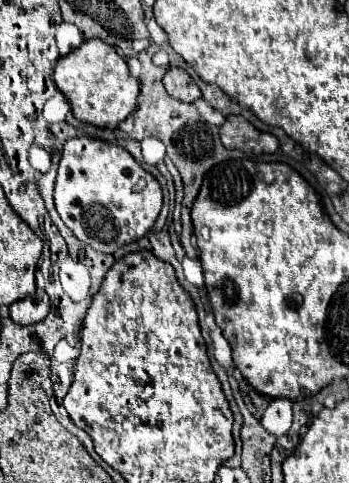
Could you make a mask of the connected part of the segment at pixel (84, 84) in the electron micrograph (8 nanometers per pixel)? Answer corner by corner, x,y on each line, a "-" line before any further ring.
91,38
71,54
59,58
53,70
53,80
57,88
69,98
73,116
97,128
113,130
137,108
139,96
137,78
131,76
123,56
119,56
113,46
105,44
99,38

